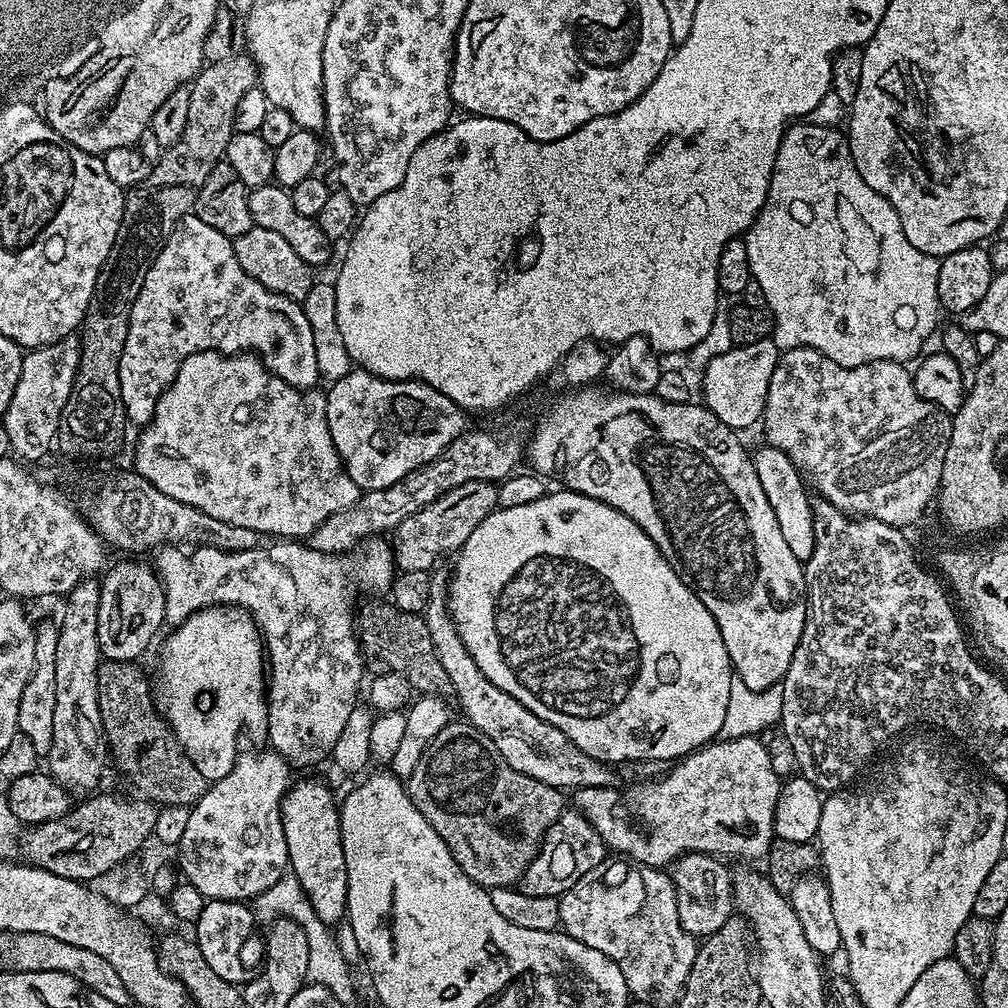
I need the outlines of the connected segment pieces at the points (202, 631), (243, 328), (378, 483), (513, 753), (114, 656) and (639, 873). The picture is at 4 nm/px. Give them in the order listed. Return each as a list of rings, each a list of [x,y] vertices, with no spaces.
[[[217,606],[195,612],[186,622],[171,629],[160,652],[158,708],[172,735],[195,768],[210,782],[221,780],[234,766],[238,755],[236,735],[247,724],[252,736],[263,737],[268,730],[266,699],[266,649],[252,617],[238,608]]]
[[[189,214],[182,217],[176,223],[176,229],[168,235],[168,241],[162,246],[158,258],[154,258],[154,262],[146,274],[146,282],[142,282],[142,290],[138,294],[138,298],[134,298],[134,306],[130,310],[130,330],[126,334],[126,346],[122,346],[122,362],[118,366],[120,397],[124,403],[125,417],[131,423],[133,420],[137,426],[149,424],[152,420],[154,410],[158,406],[158,398],[162,398],[162,394],[174,382],[174,378],[178,374],[182,362],[186,362],[186,358],[190,358],[192,354],[198,354],[199,352],[255,354],[259,356],[261,362],[274,375],[282,378],[282,382],[286,382],[290,386],[301,390],[315,389],[317,387],[316,382],[318,383],[321,379],[318,359],[314,350],[314,332],[310,328],[310,322],[307,321],[306,314],[301,308],[301,305],[297,301],[286,298],[282,294],[274,294],[270,290],[266,290],[266,286],[262,286],[260,282],[254,282],[254,278],[250,278],[250,274],[246,274],[246,270],[242,270],[242,266],[238,266],[238,258],[234,254],[234,246],[229,236],[222,234],[218,230],[214,230],[214,226],[206,226],[206,222],[202,222],[202,218],[198,218],[195,214]]]
[[[353,370],[332,382],[326,395],[326,422],[330,426],[330,438],[334,438],[344,470],[364,492],[386,490],[414,470],[434,462],[444,453],[446,446],[464,435],[469,427],[469,417],[464,409],[421,380],[387,380],[363,370]]]
[[[438,582],[431,585],[431,592],[428,598],[426,611],[423,613],[425,622],[434,642],[434,650],[438,654],[438,662],[442,662],[442,667],[446,669],[446,674],[452,683],[452,692],[456,700],[460,703],[460,708],[464,711],[463,719],[467,723],[474,725],[494,746],[498,746],[498,754],[514,766],[522,774],[534,778],[538,782],[546,782],[546,786],[554,786],[561,790],[575,790],[577,788],[606,788],[613,783],[613,769],[602,763],[600,760],[590,758],[562,730],[550,726],[538,714],[526,710],[522,702],[504,690],[498,690],[478,670],[474,658],[464,649],[462,638],[458,634],[456,624],[452,620],[452,613],[448,611],[448,601],[446,599],[446,588]]]
[[[124,562],[103,573],[96,637],[104,660],[139,661],[164,623],[164,588],[159,575],[148,568]]]
[[[624,858],[617,861],[617,864],[608,862],[601,868],[590,870],[573,888],[559,897],[559,927],[578,942],[591,946],[593,950],[602,950],[602,954],[606,954],[606,958],[613,960],[618,970],[622,970],[629,993],[633,997],[644,998],[644,990],[658,982],[658,962],[662,962],[662,952],[672,952],[674,920],[680,920],[678,900],[672,877],[667,871],[638,863],[630,866]]]

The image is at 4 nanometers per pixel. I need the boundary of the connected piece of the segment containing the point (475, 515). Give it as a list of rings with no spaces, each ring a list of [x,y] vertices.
[[[466,482],[466,486],[456,486],[438,498],[430,502],[418,514],[410,514],[391,533],[390,543],[392,557],[396,559],[396,567],[401,573],[410,571],[422,571],[431,573],[432,567],[443,558],[447,552],[459,553],[461,546],[474,534],[474,526],[482,522],[499,505],[499,487],[490,482]]]

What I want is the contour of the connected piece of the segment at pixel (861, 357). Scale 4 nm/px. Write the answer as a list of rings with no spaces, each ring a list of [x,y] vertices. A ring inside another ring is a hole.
[[[796,122],[785,131],[768,197],[743,241],[751,279],[762,286],[772,314],[770,338],[782,350],[813,348],[847,368],[871,360],[908,362],[911,356],[921,355],[924,339],[937,331],[936,315],[942,312],[938,298],[940,260],[910,246],[894,206],[870,190],[857,173],[847,135],[839,127]]]

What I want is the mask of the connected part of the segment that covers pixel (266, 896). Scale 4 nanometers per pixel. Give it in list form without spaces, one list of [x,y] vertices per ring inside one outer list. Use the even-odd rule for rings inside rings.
[[[286,874],[270,890],[266,890],[254,901],[254,911],[261,921],[272,922],[277,917],[292,919],[302,928],[306,934],[307,945],[309,946],[309,968],[307,979],[314,984],[321,984],[331,994],[337,998],[338,1002],[345,1006],[351,1006],[356,1000],[356,988],[352,985],[352,972],[349,962],[345,960],[339,952],[339,946],[336,943],[333,933],[328,933],[329,927],[319,920],[306,894],[303,892],[299,880],[293,874]]]

